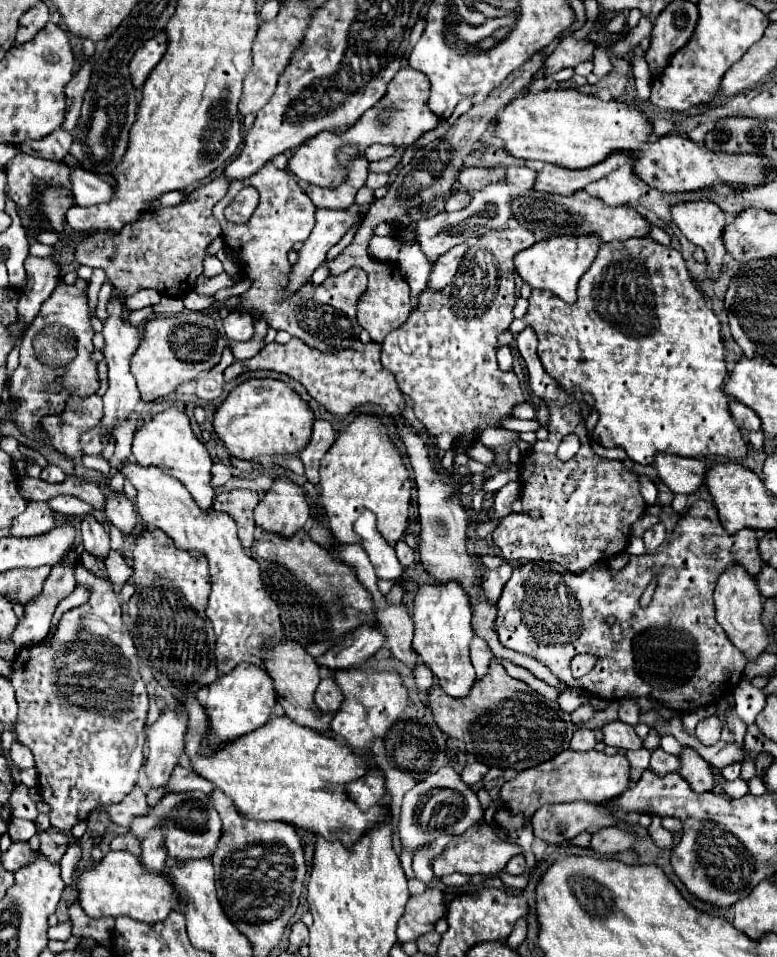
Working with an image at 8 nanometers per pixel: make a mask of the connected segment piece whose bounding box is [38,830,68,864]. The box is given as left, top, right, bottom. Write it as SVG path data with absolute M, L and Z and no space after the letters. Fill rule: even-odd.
M44 830L38 832L38 838L40 838L40 852L42 852L52 864L58 864L68 846L56 844L56 842L52 840L52 834L50 834L50 832L44 832Z

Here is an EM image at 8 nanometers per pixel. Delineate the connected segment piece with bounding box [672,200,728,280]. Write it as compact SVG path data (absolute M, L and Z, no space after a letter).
M698 200L698 202L686 202L686 204L674 206L672 218L676 226L682 230L682 234L692 244L704 250L708 278L716 280L726 254L726 248L722 242L722 230L728 224L726 214L714 202Z

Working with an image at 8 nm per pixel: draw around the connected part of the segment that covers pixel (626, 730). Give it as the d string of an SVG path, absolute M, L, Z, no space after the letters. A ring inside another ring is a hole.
M612 720L602 726L604 734L604 744L606 746L616 746L624 750L638 750L642 748L642 740L636 736L634 728L630 724L624 724L620 720Z

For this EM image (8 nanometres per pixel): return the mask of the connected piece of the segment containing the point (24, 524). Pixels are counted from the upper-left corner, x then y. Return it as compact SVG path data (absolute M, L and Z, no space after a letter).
M30 502L26 512L22 512L12 522L12 536L32 538L50 532L54 526L56 526L56 512L52 512L48 502Z

